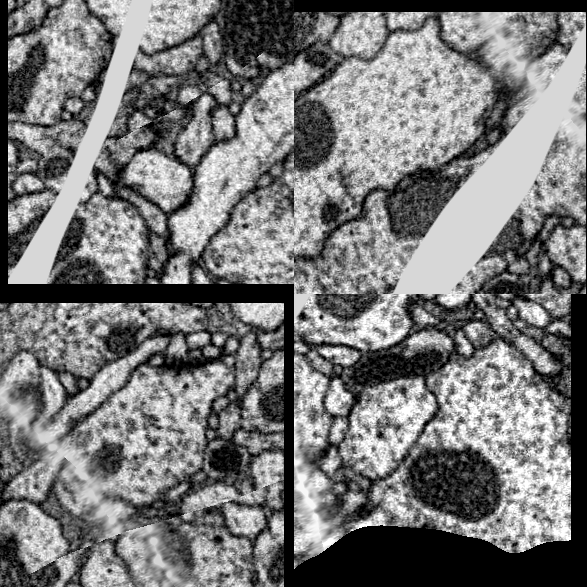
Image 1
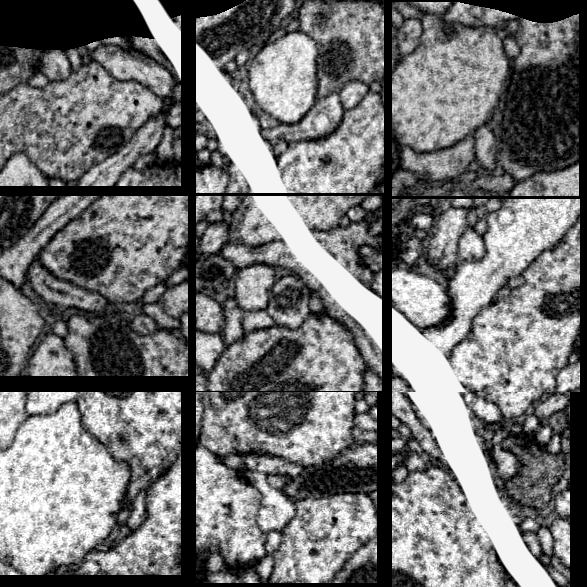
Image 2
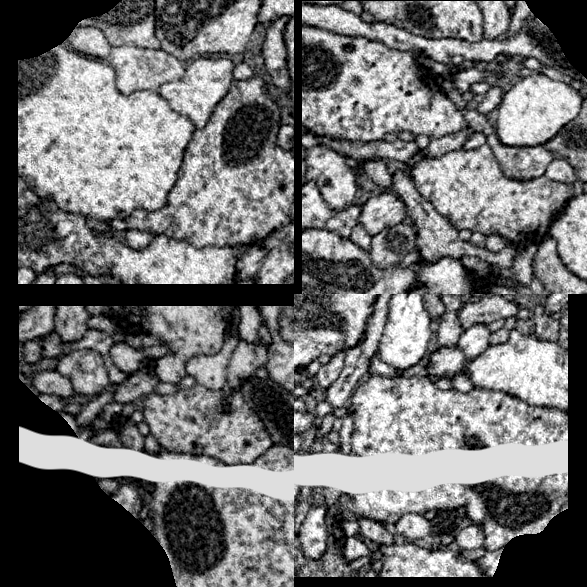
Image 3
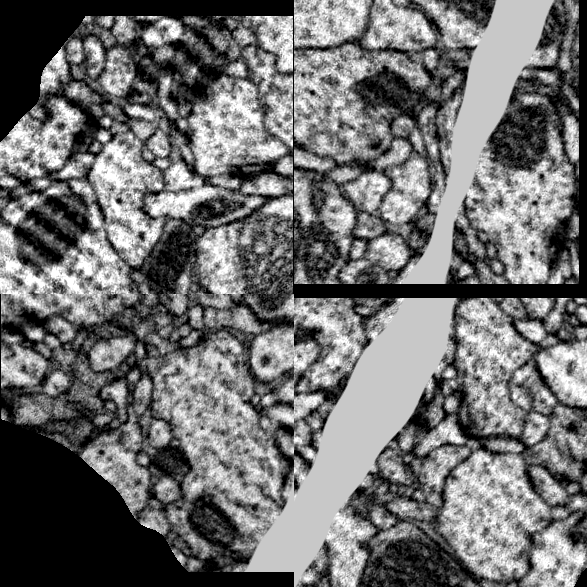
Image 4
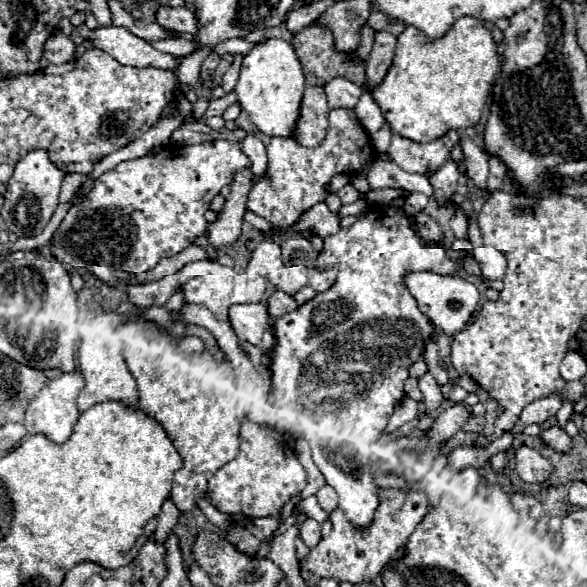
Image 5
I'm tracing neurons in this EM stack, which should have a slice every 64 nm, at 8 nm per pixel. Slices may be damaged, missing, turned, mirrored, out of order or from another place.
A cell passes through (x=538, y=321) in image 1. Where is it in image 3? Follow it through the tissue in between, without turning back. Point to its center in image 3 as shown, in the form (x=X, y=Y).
(x=346, y=430)

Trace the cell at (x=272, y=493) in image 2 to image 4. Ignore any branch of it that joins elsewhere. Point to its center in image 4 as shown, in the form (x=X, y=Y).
(x=176, y=177)

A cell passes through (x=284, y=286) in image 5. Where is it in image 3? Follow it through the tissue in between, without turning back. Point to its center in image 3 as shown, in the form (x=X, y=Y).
(x=385, y=210)

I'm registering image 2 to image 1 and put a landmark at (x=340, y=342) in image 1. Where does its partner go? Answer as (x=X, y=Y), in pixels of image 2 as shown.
(x=274, y=458)

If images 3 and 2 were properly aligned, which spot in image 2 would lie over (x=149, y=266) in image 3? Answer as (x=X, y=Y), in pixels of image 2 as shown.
(x=168, y=517)

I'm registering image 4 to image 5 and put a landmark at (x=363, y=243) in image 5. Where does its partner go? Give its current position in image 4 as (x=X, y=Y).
(x=343, y=349)

